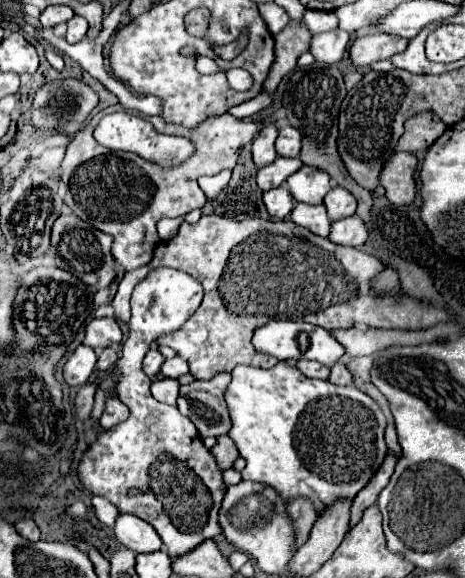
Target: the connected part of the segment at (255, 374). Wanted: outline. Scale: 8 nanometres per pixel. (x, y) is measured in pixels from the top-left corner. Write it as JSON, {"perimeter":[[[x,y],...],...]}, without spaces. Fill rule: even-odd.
{"perimeter":[[[279,361],[273,369],[255,369],[255,367],[235,367],[231,371],[233,381],[227,387],[225,401],[233,421],[229,437],[235,441],[241,457],[247,461],[243,469],[243,479],[263,483],[273,487],[283,501],[305,497],[313,503],[315,511],[321,515],[327,507],[337,501],[353,499],[381,467],[387,445],[385,445],[385,427],[387,419],[367,393],[359,391],[355,385],[333,385],[329,379],[311,379],[301,375],[297,367],[289,367],[285,361]]]}

